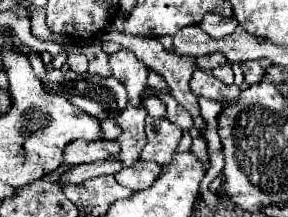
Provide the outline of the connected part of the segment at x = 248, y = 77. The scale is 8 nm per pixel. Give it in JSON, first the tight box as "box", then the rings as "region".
{"box":[239,58,271,84],"region":[[[259,58],[259,60],[241,62],[239,66],[241,66],[243,74],[245,74],[245,82],[247,82],[247,84],[255,84],[255,82],[259,82],[259,80],[263,78],[265,68],[267,68],[269,64],[271,64],[271,62],[269,62],[267,58]]]}

